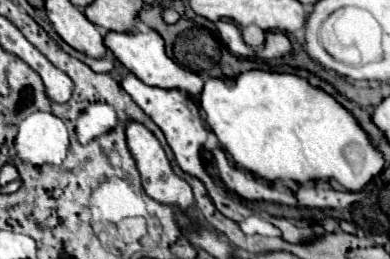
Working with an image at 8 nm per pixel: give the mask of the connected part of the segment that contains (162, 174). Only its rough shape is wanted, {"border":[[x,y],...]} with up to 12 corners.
{"border":[[126,122],[126,142],[150,198],[190,224],[192,188],[174,174],[144,124]]}

